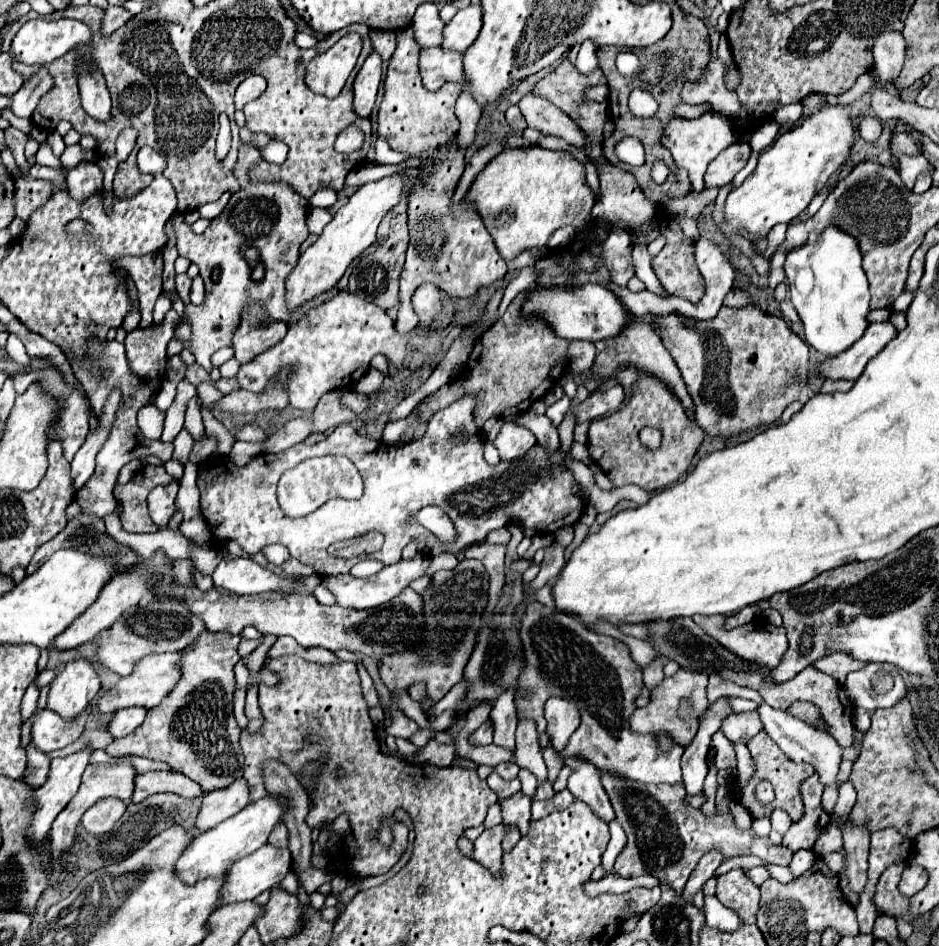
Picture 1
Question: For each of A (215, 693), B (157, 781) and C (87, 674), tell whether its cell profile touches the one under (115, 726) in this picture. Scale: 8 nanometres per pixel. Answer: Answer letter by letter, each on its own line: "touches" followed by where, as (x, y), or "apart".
A: touches (135, 728)
B: apart
C: apart

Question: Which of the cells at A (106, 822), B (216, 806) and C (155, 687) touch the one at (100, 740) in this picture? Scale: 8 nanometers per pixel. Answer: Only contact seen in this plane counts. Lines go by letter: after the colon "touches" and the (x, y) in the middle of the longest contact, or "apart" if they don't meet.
A: apart
B: apart
C: apart

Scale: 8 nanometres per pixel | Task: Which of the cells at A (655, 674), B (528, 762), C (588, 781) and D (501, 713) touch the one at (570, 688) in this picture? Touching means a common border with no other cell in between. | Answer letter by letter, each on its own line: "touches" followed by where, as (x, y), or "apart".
A: touches (642, 678)
B: touches (534, 724)
C: touches (585, 759)
D: touches (515, 707)

